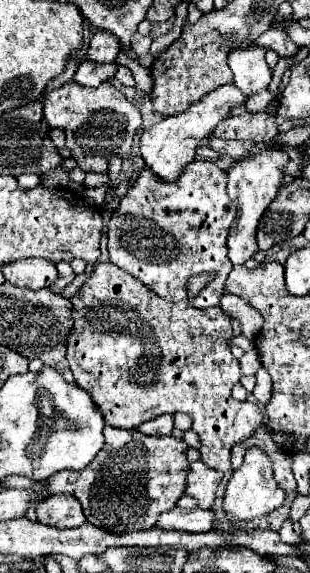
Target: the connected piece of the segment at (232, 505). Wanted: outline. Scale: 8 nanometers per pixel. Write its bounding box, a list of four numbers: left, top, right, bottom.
[224,448,286,522]

